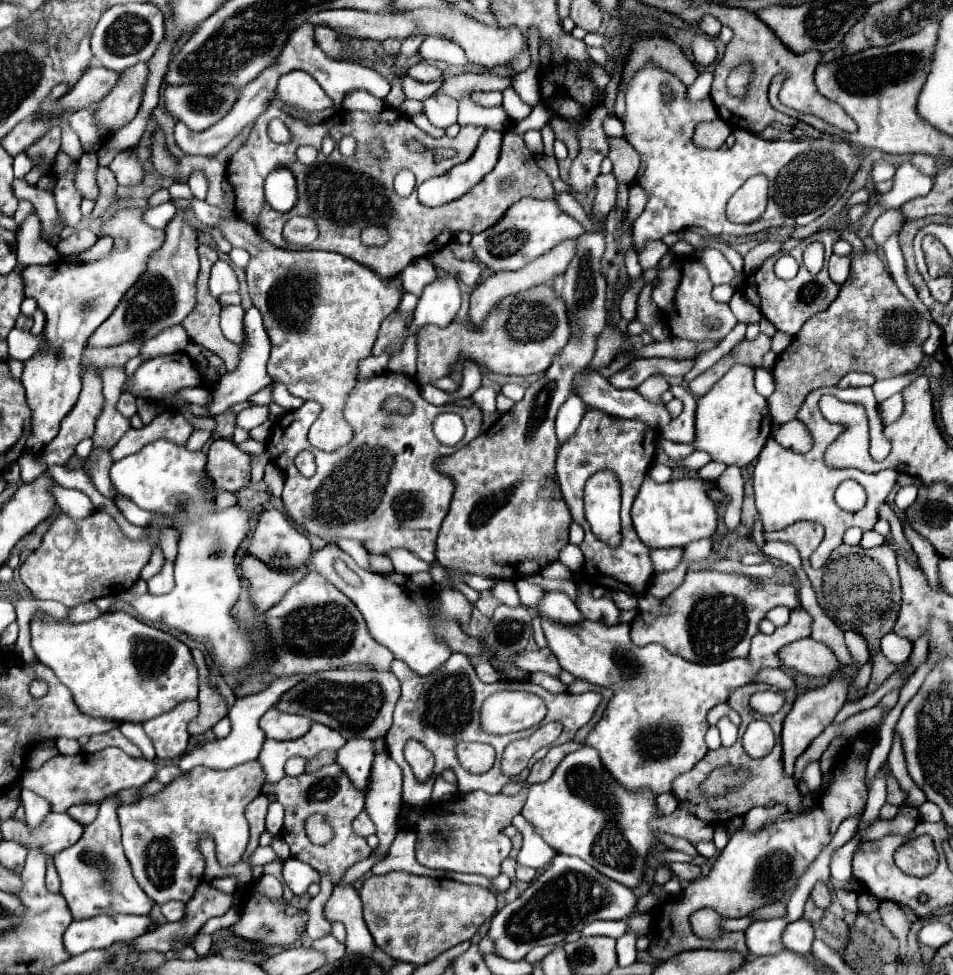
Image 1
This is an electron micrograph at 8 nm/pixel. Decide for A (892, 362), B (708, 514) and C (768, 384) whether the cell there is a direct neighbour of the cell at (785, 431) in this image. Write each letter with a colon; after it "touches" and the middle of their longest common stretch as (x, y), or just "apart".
A: touches (786, 421)
B: apart
C: apart

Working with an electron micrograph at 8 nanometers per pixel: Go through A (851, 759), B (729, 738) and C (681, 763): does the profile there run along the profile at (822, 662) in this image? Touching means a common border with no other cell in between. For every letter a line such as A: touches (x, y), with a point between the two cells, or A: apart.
A: apart
B: apart
C: touches (788, 645)

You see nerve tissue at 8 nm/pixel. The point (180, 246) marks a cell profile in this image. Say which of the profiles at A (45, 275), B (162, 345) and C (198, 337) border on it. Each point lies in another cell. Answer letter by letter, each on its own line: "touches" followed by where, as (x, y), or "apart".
A: touches (129, 288)
B: touches (163, 330)
C: touches (195, 284)

